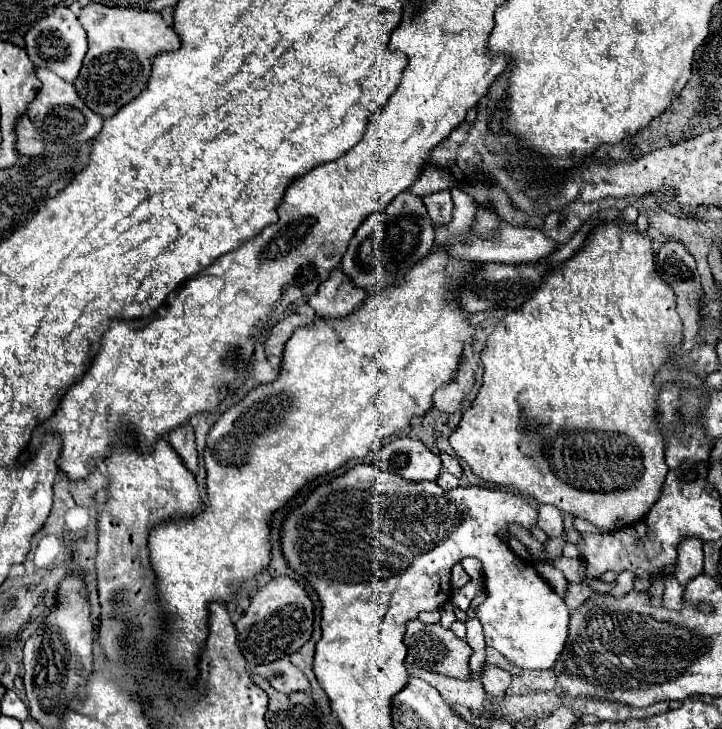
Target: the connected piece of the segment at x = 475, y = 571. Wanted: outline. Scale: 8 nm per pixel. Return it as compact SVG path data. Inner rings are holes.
M463 558L461 560L461 566L465 568L465 572L475 580L475 578L479 578L481 576L481 562L477 560L477 558Z

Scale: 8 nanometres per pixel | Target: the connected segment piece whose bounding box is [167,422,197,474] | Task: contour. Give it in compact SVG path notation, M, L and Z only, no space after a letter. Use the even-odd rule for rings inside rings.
M185 422L183 426L177 426L175 430L171 430L171 434L167 434L167 442L175 448L177 454L181 454L185 466L193 474L197 474L197 450L195 450L193 426L189 422Z

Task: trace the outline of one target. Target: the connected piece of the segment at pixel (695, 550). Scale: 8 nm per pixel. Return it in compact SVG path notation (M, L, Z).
M685 538L679 544L679 562L673 578L685 588L687 582L703 572L703 542L699 538Z

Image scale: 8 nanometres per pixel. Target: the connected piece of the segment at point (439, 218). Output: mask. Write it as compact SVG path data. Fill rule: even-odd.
M449 190L427 194L427 196L423 196L423 202L425 202L427 212L429 212L429 216L431 216L435 226L443 226L445 222L451 222L453 200L451 200L451 192Z

